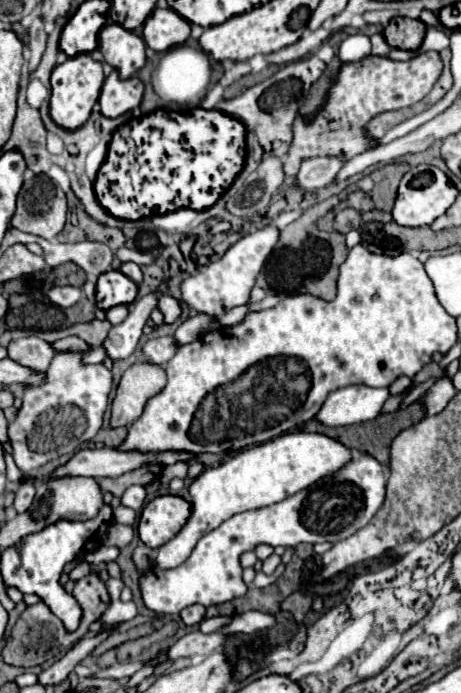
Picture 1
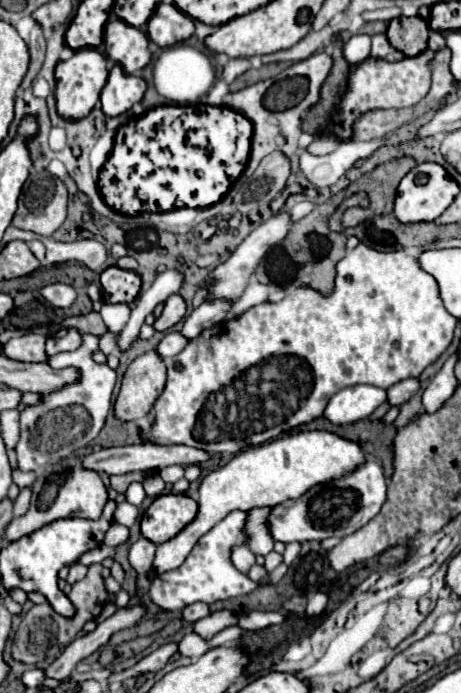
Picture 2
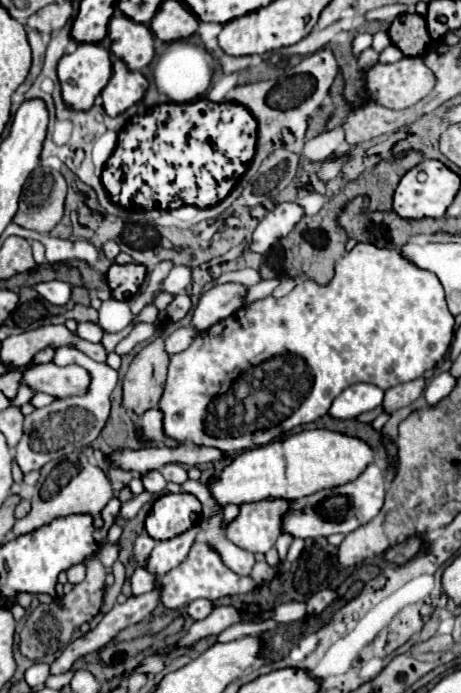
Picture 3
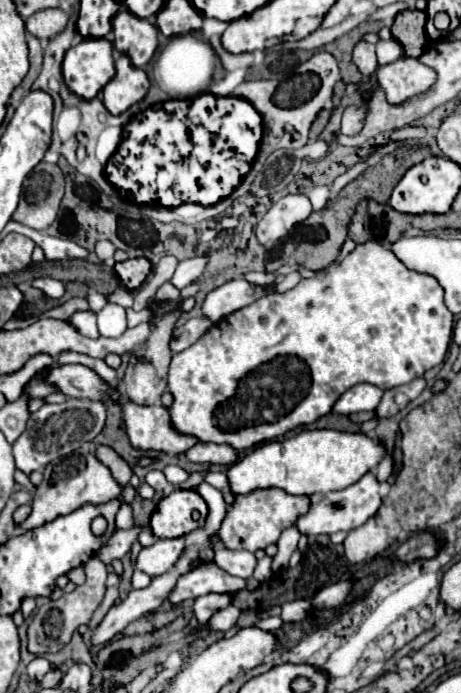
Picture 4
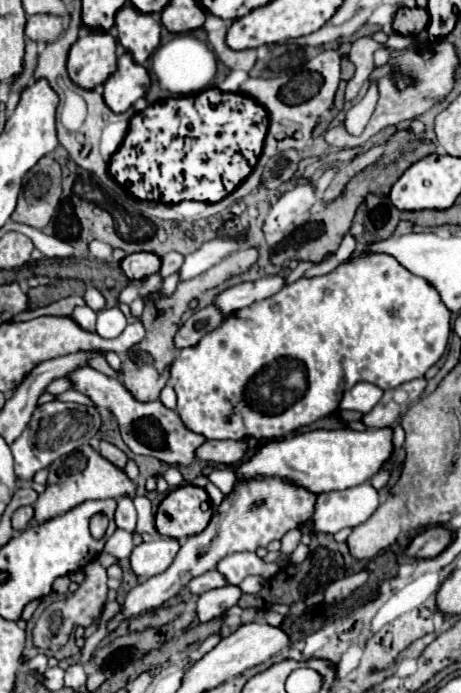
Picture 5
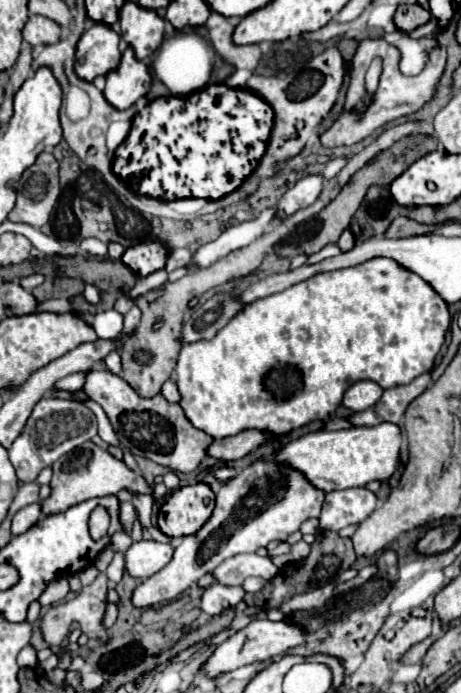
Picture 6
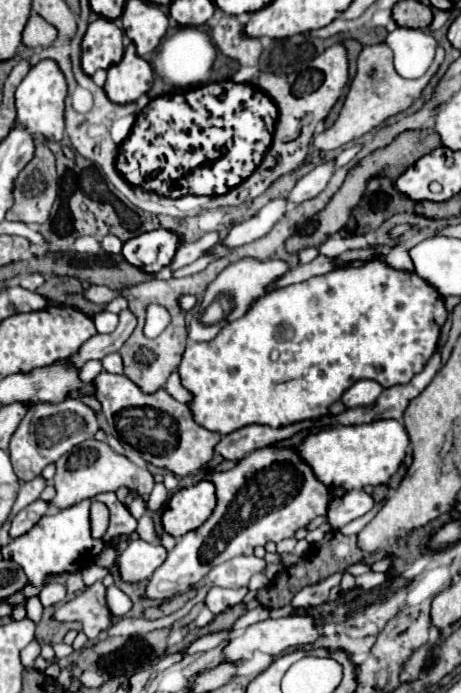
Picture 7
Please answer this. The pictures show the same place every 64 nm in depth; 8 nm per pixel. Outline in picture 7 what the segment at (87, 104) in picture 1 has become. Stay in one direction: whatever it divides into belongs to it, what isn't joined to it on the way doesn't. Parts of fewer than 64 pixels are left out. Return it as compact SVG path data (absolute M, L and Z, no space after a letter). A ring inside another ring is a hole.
M96 18L82 40L82 68L86 74L94 74L98 68L110 68L118 64L124 54L124 32L114 20Z

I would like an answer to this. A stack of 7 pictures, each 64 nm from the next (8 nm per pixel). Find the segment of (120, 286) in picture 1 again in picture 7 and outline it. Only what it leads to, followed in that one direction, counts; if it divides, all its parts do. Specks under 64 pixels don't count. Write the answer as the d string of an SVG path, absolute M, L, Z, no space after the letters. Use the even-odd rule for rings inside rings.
M160 228L126 240L122 254L132 266L148 274L156 274L160 268L172 262L178 246L180 246L178 234Z

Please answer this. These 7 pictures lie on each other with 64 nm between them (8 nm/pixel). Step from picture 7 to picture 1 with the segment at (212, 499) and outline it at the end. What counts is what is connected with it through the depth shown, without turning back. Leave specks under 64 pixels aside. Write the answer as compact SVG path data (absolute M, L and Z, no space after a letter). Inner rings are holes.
M160 494L144 506L138 522L140 540L150 548L160 548L186 524L192 504L174 494Z

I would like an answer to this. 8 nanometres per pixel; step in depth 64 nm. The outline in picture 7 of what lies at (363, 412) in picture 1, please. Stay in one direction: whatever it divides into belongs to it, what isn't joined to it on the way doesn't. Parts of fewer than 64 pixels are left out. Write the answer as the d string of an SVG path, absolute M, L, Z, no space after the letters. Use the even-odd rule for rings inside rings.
M358 380L354 382L342 396L342 402L346 408L356 406L370 406L380 396L382 386L376 380Z

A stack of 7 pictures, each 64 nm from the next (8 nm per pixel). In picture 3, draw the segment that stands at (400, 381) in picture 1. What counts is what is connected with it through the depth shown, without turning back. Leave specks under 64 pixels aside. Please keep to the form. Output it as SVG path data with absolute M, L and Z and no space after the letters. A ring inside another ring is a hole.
M416 378L412 382L404 382L404 384L388 388L386 396L384 396L384 402L382 402L384 412L392 414L392 412L396 412L402 406L412 404L424 392L424 386L426 386L426 380L424 378Z

